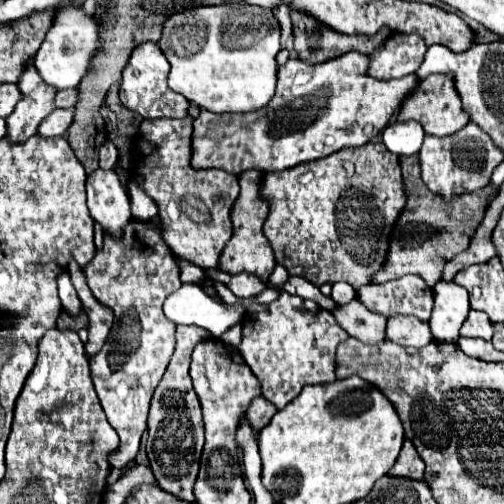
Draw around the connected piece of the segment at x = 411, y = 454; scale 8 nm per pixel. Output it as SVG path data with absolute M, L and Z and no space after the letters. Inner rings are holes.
M406 440L402 446L402 452L394 464L394 468L390 470L392 476L406 476L412 480L422 480L424 478L424 462L418 456L418 452L414 450L412 442Z

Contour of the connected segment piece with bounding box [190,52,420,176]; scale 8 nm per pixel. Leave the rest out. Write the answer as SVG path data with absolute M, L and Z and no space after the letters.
M348 52L322 64L288 60L278 70L278 86L274 98L262 110L244 112L244 114L210 114L208 110L200 110L200 114L194 118L190 166L194 166L194 170L218 168L234 176L246 170L274 172L274 170L294 168L302 162L320 160L338 150L356 148L370 142L386 128L396 108L400 108L400 104L416 90L420 80L416 76L404 76L386 82L374 80L366 76L368 62L370 62L368 56L360 52Z

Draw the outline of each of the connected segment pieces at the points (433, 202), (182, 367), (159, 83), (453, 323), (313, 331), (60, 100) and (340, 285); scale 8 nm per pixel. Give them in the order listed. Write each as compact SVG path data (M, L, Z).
M418 156L410 158L400 158L402 166L402 176L406 184L406 194L408 194L408 204L402 210L396 228L390 238L390 256L386 260L384 270L380 270L374 276L374 282L390 282L396 278L402 278L406 274L416 274L422 276L428 286L434 286L442 278L442 268L448 260L452 260L456 254L464 252L470 246L470 238L474 236L474 230L480 226L486 208L498 194L498 186L484 186L478 192L462 194L450 202L444 202L438 198L438 194L430 192L426 184L422 182L418 174Z
M178 326L176 328L176 352L166 368L162 382L158 384L158 388L154 392L150 416L148 416L146 454L150 460L150 468L154 472L156 484L162 490L166 490L186 502L196 502L194 482L198 476L200 454L202 454L202 446L204 446L204 422L202 422L198 396L192 390L188 364L190 364L190 354L192 354L194 346L206 338L212 338L212 336L210 336L210 332L206 332L202 328L196 328L196 326Z
M146 42L146 44L140 44L124 72L122 72L122 84L120 84L120 102L130 108L132 112L140 114L142 118L148 118L148 120L156 120L156 118L186 118L188 114L188 108L190 108L190 102L186 98L182 98L182 94L176 94L168 88L166 84L166 76L168 76L168 70L170 70L170 64L166 60L166 56L162 54L162 50L154 44L154 42Z
M452 280L434 286L434 310L430 318L432 334L438 342L458 342L458 330L470 312L468 290Z
M280 292L276 302L246 310L242 342L238 350L250 370L258 376L262 384L262 396L282 410L304 386L336 380L336 346L346 338L346 330L338 326L328 310L320 308L312 300Z
M76 88L58 90L58 94L56 94L56 108L74 108L76 102L78 102L78 90Z
M336 282L336 284L332 286L332 300L334 300L336 304L348 304L348 302L354 300L354 298L356 298L356 290L350 288L346 282Z

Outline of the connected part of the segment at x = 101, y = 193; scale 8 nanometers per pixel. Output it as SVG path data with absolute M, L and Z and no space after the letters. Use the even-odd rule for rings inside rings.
M94 170L86 180L90 216L102 224L102 230L114 238L122 236L122 228L130 222L128 194L116 170Z

